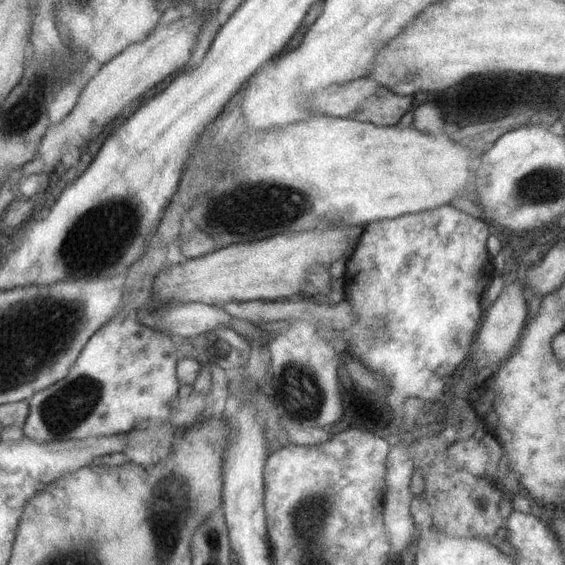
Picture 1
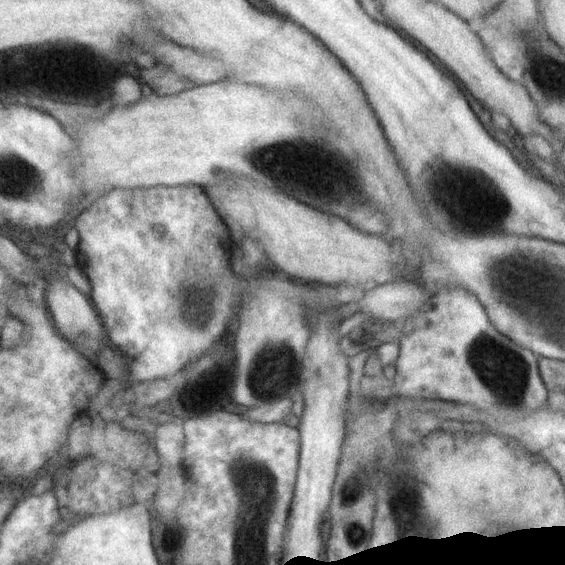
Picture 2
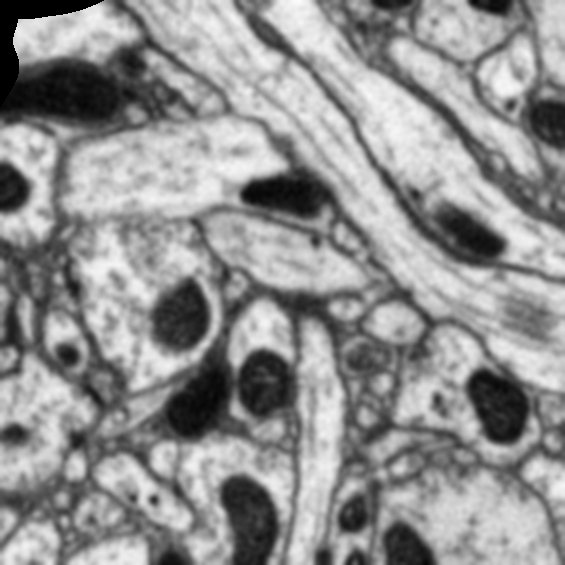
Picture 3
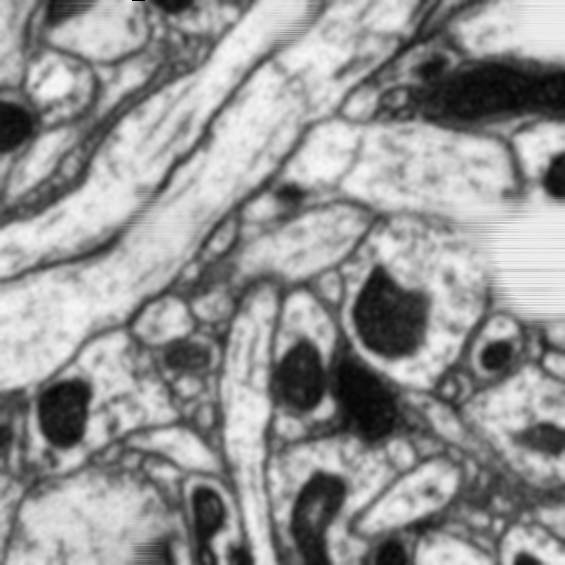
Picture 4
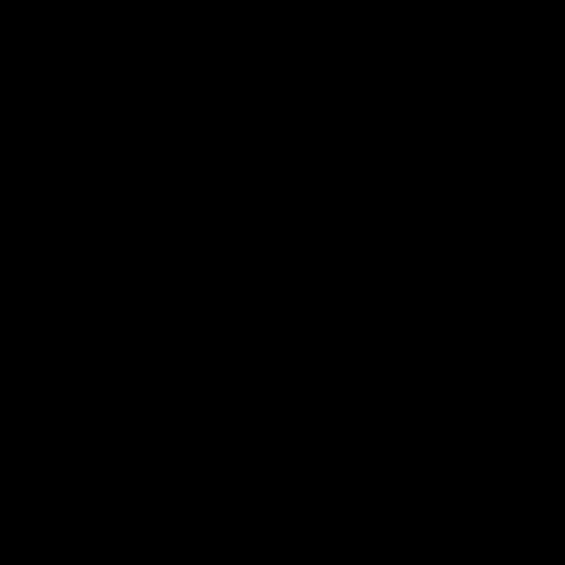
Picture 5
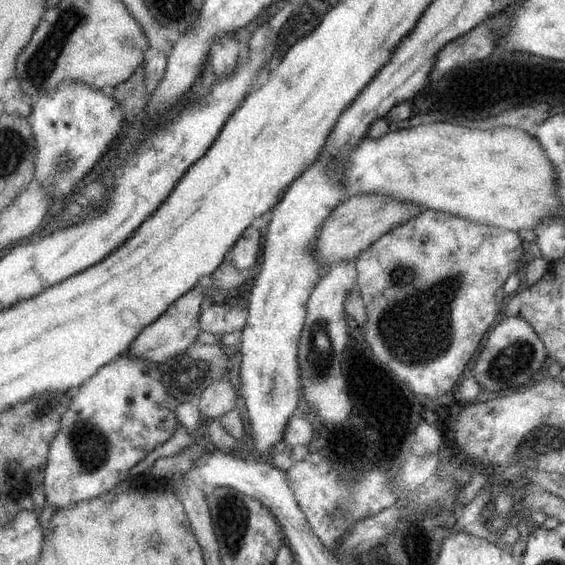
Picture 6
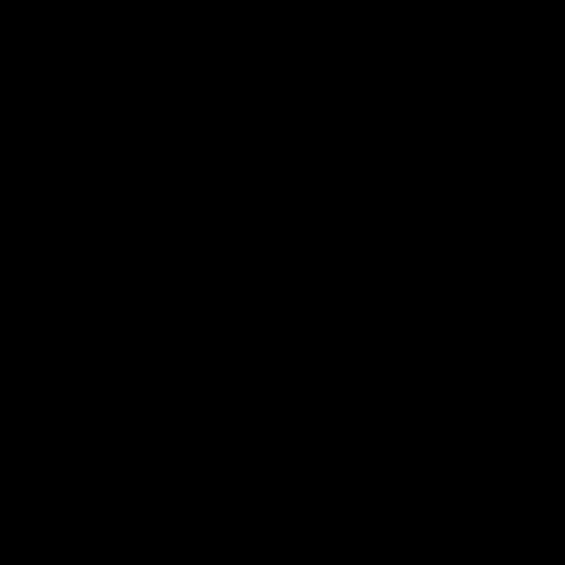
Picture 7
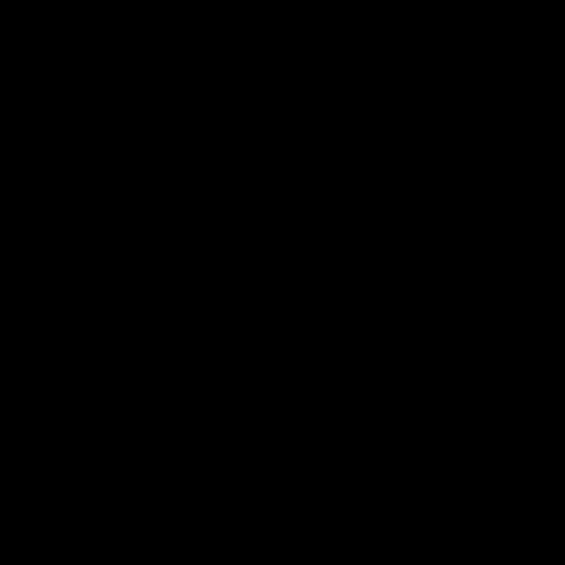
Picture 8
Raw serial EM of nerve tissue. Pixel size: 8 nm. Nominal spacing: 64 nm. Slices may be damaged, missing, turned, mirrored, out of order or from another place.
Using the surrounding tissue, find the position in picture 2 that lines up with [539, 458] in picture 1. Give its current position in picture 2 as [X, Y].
[29, 437]

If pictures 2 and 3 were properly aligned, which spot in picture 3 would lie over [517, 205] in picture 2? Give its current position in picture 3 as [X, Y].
[514, 242]

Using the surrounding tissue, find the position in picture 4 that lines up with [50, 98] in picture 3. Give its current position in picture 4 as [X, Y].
[514, 98]

